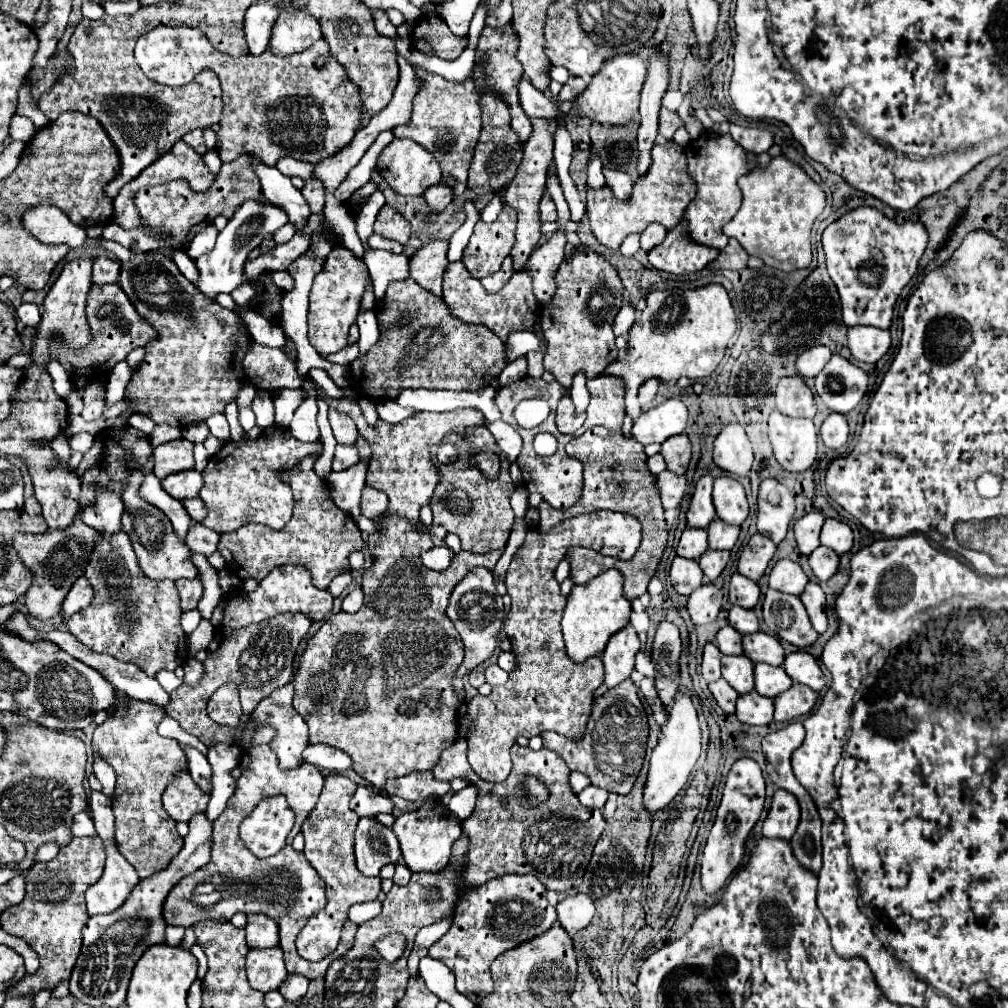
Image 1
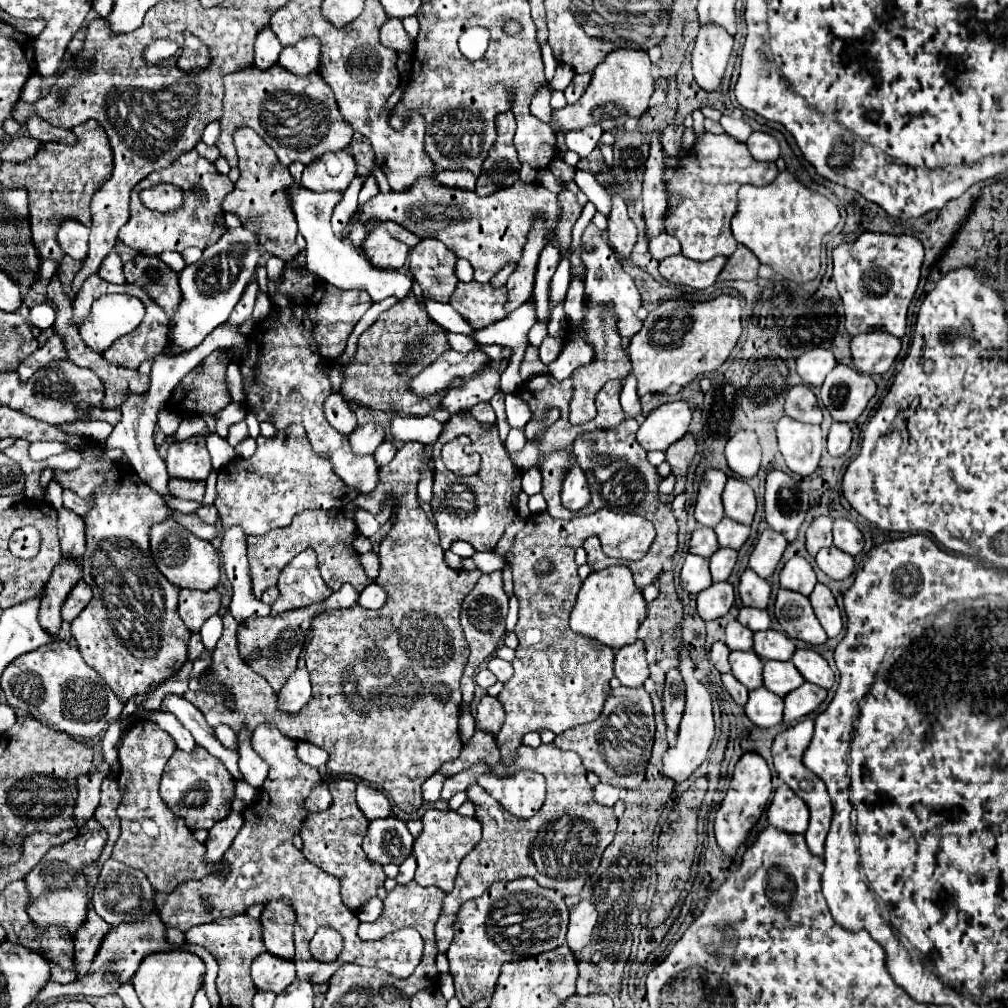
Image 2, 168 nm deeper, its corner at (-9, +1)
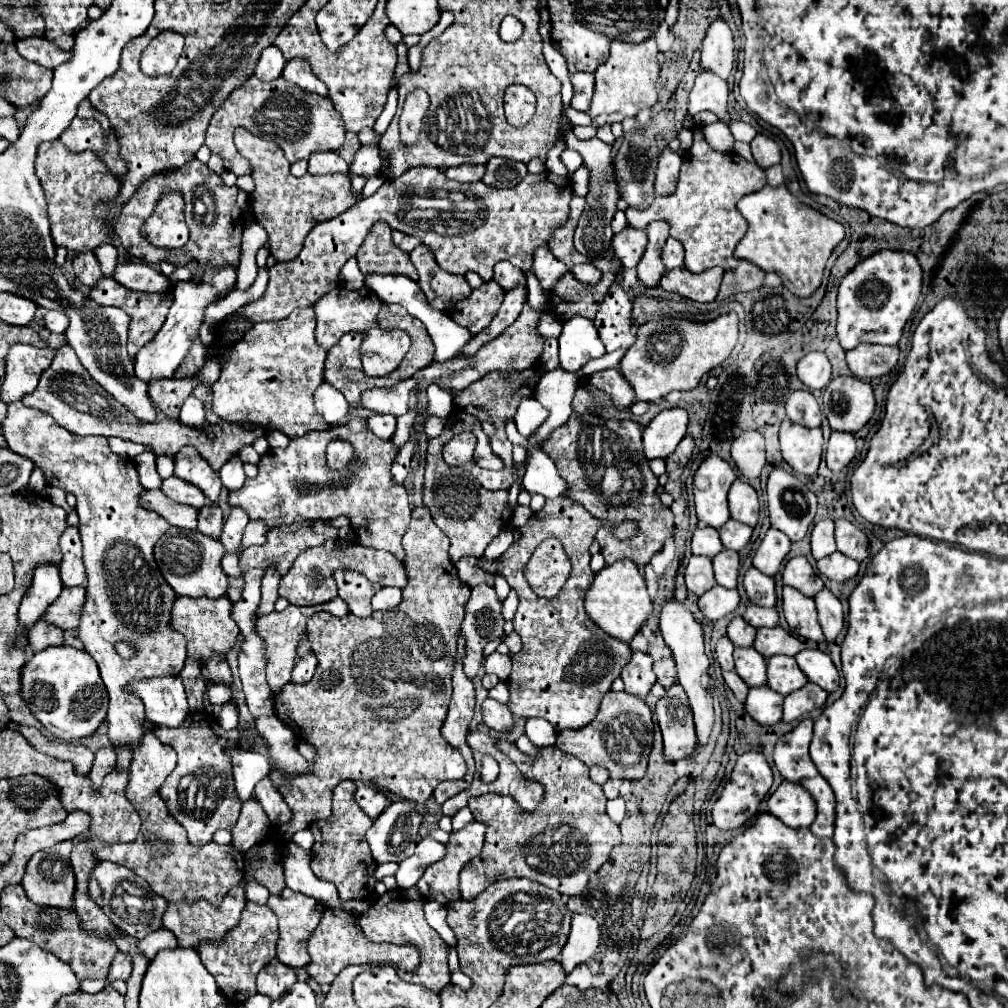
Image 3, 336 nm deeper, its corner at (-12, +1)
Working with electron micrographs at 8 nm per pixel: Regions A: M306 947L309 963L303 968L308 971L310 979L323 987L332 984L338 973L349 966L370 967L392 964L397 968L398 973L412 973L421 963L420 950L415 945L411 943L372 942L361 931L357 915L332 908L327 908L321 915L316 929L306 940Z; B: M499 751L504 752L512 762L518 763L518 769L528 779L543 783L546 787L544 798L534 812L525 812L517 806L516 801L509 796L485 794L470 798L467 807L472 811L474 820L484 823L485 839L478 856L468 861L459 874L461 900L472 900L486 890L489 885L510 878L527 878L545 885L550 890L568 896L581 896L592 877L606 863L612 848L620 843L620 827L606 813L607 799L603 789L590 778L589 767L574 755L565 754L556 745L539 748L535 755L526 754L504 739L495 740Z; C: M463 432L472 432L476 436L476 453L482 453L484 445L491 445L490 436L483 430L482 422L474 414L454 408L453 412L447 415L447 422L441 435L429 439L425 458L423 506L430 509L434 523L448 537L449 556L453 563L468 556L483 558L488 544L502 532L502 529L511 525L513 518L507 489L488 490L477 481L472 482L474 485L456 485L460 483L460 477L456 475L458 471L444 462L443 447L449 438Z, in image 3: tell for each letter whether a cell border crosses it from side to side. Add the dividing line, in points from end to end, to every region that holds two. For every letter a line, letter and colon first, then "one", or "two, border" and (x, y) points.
A: one
B: one
C: one

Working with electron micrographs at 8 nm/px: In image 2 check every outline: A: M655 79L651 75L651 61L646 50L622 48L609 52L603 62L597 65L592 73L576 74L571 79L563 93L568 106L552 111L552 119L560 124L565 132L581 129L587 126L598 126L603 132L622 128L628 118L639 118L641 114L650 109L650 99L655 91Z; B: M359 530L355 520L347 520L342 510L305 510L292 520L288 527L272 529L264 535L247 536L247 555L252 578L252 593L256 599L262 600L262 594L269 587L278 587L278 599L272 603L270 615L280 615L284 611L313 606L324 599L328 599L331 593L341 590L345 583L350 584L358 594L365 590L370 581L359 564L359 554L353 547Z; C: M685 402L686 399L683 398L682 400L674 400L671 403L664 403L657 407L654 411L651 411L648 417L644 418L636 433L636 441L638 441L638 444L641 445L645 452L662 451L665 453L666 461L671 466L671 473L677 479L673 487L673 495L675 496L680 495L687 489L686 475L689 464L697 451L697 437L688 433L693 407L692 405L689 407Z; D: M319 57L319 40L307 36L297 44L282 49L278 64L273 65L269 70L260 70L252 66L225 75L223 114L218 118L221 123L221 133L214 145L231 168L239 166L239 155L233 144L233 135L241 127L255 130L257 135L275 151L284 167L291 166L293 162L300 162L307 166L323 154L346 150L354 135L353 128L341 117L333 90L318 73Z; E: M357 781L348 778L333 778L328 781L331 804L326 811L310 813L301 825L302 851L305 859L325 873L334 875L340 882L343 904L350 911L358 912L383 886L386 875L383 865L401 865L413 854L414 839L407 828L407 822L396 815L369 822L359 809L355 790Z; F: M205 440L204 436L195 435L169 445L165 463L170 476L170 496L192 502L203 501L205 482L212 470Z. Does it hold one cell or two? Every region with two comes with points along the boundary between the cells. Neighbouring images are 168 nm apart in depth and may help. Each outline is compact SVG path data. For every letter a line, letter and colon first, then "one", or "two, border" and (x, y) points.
A: two, border (592, 73), (586, 89), (575, 102), (568, 105)
B: two, border (276, 585), (280, 571), (299, 552), (309, 547), (316, 555), (321, 578), (334, 591)
C: two, border (688, 433), (677, 439), (664, 452)
D: two, border (277, 64), (295, 75), (304, 76), (310, 72), (317, 73)
E: two, border (370, 822), (362, 838), (361, 847), (371, 861), (382, 866)
F: two, border (170, 478), (178, 477), (188, 480), (202, 480), (204, 482)

